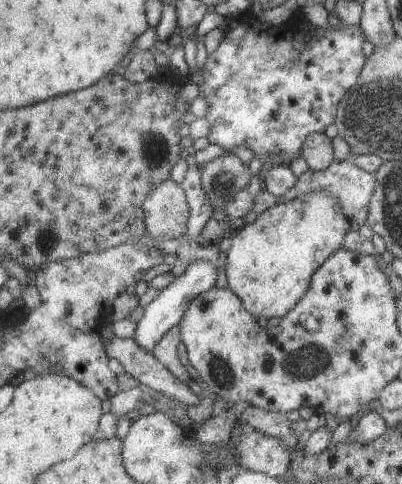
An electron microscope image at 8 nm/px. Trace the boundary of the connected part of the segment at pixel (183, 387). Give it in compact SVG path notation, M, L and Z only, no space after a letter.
M116 335L112 342L105 344L105 348L111 358L120 360L132 377L150 389L166 394L186 407L198 406L202 402L202 396L196 395L188 384L182 382L154 353L135 339Z

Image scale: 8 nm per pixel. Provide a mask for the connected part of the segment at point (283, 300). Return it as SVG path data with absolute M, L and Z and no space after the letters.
M322 190L302 194L300 198L268 208L254 222L245 223L232 235L230 249L226 253L228 289L239 296L252 318L258 320L263 317L270 323L277 323L304 298L310 287L310 278L322 262L343 247L344 237L351 230L350 227L351 222L342 213L340 201Z

